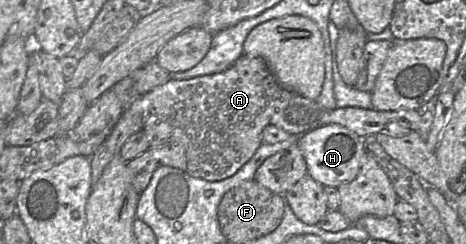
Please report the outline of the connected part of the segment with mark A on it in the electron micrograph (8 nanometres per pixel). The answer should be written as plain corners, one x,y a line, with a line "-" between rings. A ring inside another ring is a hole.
242,54
233,65
222,72
189,79
168,79
165,83
134,99
129,109
142,115
142,130
148,137
149,150
160,165
179,168
193,177
207,181
220,181
234,175
262,144
262,132
270,124
290,135
303,135
327,124
338,124
365,138
380,132
388,132
387,134
416,132
421,119
421,110
323,108
316,100
283,87
263,58
246,54

